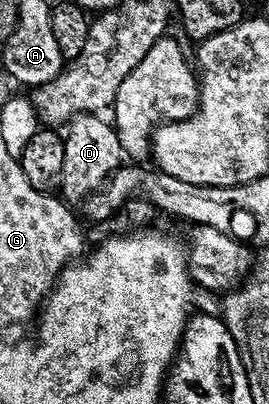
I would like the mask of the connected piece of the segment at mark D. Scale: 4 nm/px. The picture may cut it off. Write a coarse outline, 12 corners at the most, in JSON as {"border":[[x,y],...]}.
{"border":[[103,116],[67,122],[60,189],[82,202],[125,156]]}

